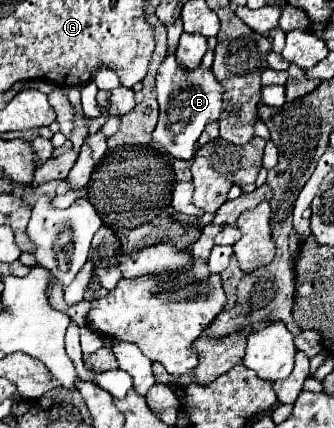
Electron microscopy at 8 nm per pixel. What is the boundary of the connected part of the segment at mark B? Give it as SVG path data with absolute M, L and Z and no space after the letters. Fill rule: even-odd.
M166 53L164 61L160 63L158 75L156 75L156 91L158 91L158 103L160 103L160 121L152 133L154 141L162 143L166 153L170 153L176 159L192 159L196 153L196 143L208 123L216 123L226 109L228 113L238 113L240 107L234 103L224 105L222 93L224 87L214 77L212 69L198 67L198 69L186 69L176 61L176 53Z

